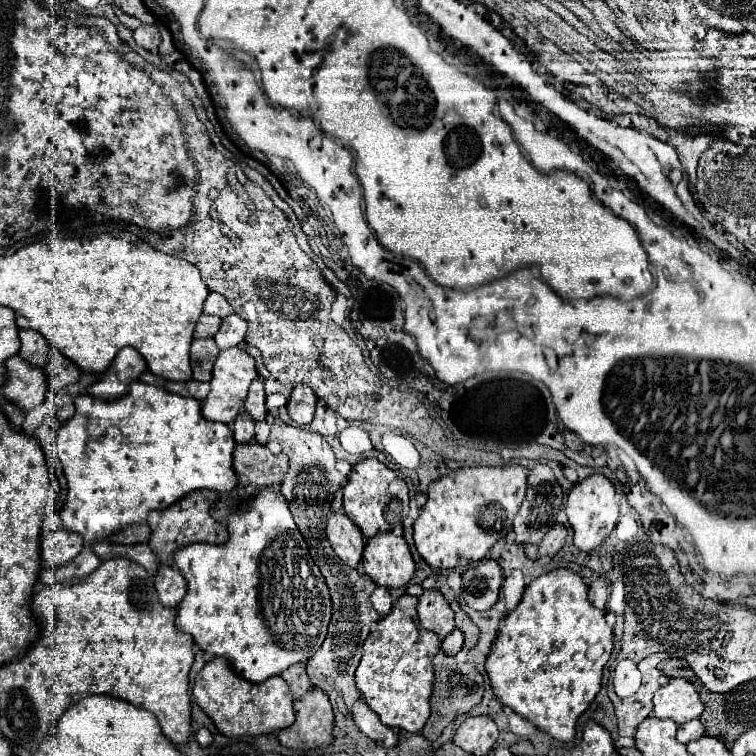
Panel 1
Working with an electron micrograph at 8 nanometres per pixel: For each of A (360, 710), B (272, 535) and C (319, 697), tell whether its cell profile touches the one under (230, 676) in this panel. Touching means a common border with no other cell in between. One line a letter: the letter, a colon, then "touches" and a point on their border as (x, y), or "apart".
A: apart
B: touches (243, 676)
C: touches (293, 720)

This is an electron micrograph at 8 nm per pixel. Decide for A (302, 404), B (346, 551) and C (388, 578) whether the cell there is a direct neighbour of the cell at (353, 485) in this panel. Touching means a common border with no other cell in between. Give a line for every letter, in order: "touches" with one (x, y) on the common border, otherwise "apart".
A: apart
B: touches (354, 523)
C: touches (377, 534)

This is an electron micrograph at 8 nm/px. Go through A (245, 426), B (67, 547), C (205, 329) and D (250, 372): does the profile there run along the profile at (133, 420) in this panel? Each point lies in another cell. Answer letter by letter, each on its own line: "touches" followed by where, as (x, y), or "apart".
A: touches (233, 435)
B: touches (77, 533)
C: apart
D: touches (212, 420)

